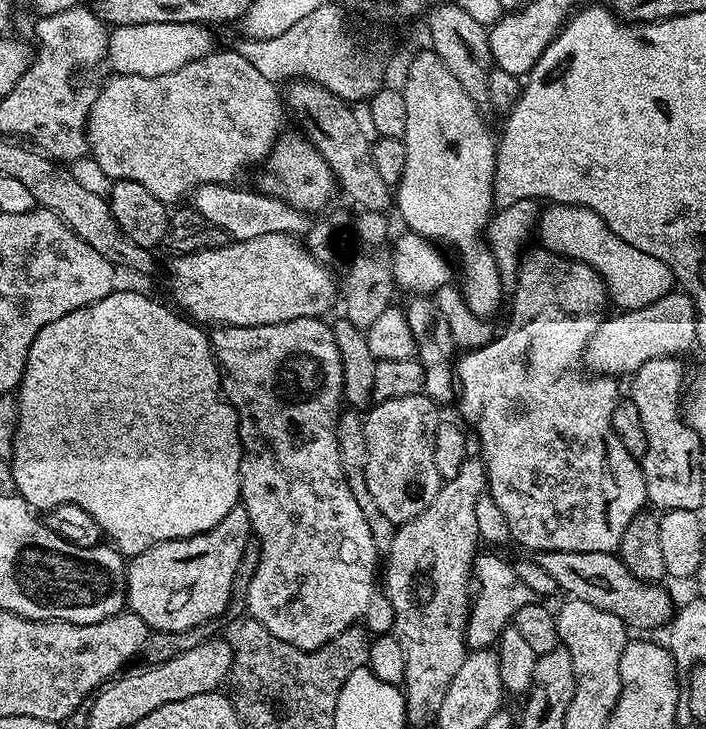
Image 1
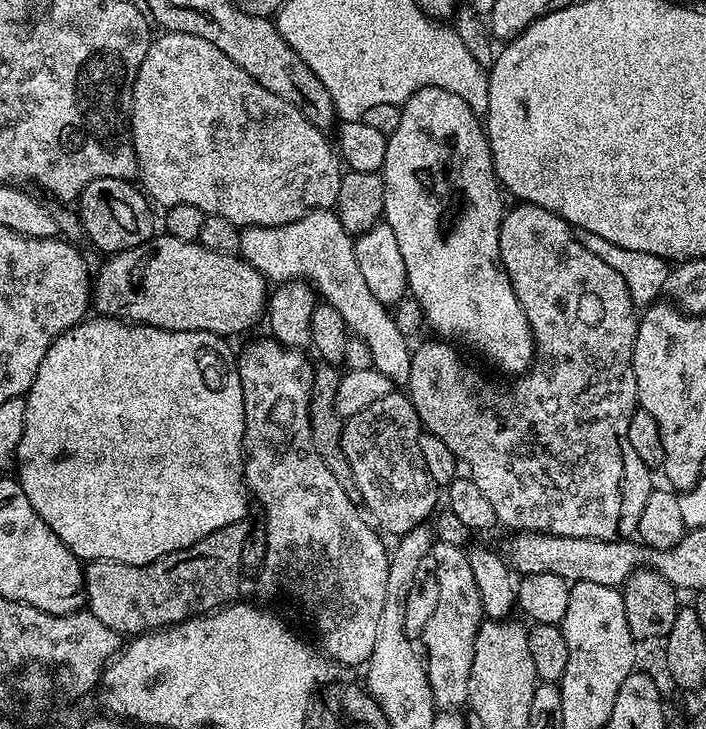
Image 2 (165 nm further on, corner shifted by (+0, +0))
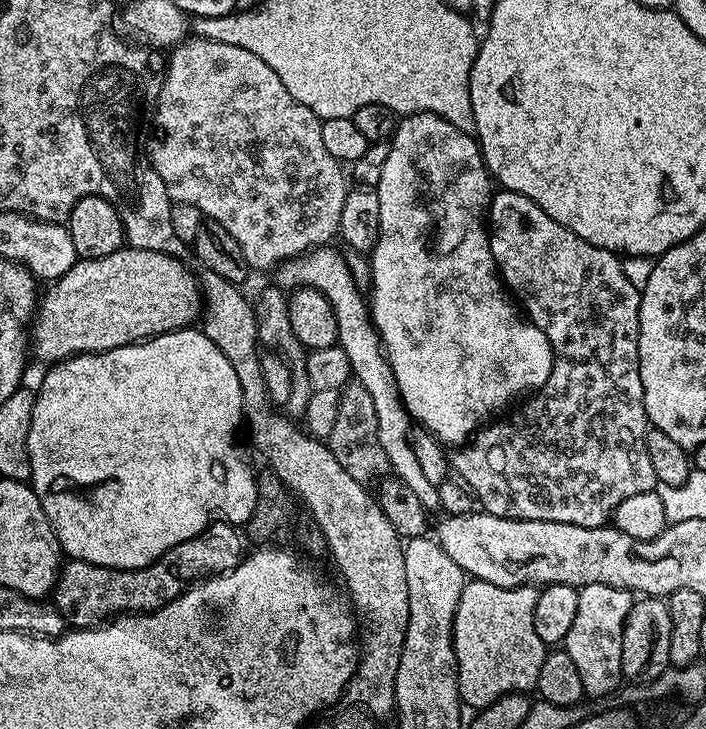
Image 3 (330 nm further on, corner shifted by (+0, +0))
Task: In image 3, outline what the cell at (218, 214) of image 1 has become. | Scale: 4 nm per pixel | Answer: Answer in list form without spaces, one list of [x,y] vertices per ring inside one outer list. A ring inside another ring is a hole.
[[[317,246],[309,249],[302,256],[279,265],[274,272],[275,283],[284,290],[295,290],[300,287],[318,289],[330,302],[338,322],[339,338],[337,343],[346,351],[355,381],[360,384],[374,401],[375,416],[378,418],[377,444],[387,456],[393,475],[418,497],[418,502],[430,514],[438,512],[440,499],[438,486],[427,481],[420,469],[419,461],[414,455],[410,444],[410,434],[414,422],[401,402],[400,391],[397,390],[397,380],[393,376],[392,367],[383,354],[380,336],[371,325],[371,311],[367,299],[356,286],[354,276],[345,258],[332,246]]]

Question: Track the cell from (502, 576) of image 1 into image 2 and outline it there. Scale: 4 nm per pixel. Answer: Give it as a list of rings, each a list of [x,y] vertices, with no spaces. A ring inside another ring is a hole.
[[[437,541],[430,550],[430,558],[434,560],[438,594],[432,614],[424,624],[422,656],[428,669],[433,705],[440,710],[456,710],[468,699],[474,638],[484,621],[480,591],[475,585],[467,553],[461,545]]]

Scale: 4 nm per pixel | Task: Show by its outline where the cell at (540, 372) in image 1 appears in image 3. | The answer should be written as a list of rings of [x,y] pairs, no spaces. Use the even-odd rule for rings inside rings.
[[[507,190],[497,191],[489,203],[486,220],[490,225],[488,241],[490,250],[494,254],[496,271],[499,272],[501,281],[514,293],[515,299],[518,301],[519,307],[526,313],[527,319],[536,324],[538,330],[542,330],[546,334],[552,347],[552,369],[550,378],[546,378],[546,382],[540,387],[539,392],[531,398],[525,399],[515,409],[517,412],[509,420],[497,419],[495,422],[489,423],[479,429],[467,444],[457,447],[450,456],[451,467],[454,469],[455,475],[470,489],[473,497],[478,501],[479,507],[495,516],[515,520],[566,522],[570,526],[582,526],[583,528],[605,527],[611,521],[612,512],[618,506],[618,502],[626,502],[626,498],[631,498],[634,494],[653,491],[657,486],[654,465],[650,462],[648,453],[650,425],[644,405],[642,374],[638,366],[638,326],[640,325],[638,314],[640,313],[641,289],[635,288],[626,279],[624,265],[617,253],[599,248],[578,238],[578,234],[574,234],[566,226],[554,222],[554,218],[550,218],[546,214],[546,210],[542,210],[534,202],[530,202],[530,198],[526,198],[522,194]]]

